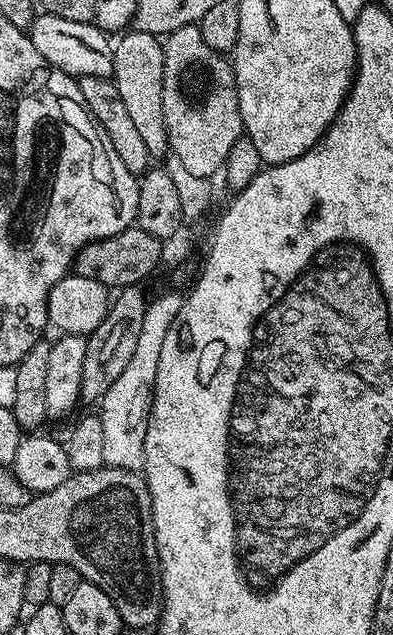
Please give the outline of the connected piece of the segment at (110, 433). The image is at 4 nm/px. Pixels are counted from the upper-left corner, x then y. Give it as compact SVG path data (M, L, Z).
M140 350L133 354L125 370L118 375L113 386L97 404L97 415L101 418L101 427L105 434L105 465L109 468L120 468L130 472L139 472L145 462L145 430L149 422L149 414L153 406L153 394L157 382L157 362L161 362L161 354L154 350Z

